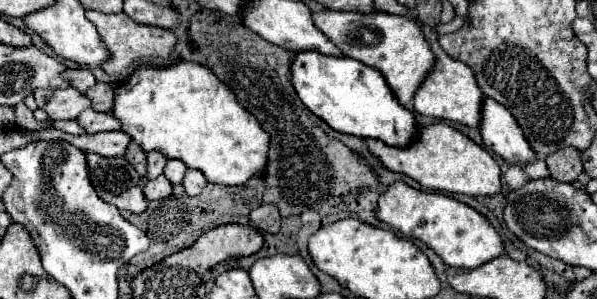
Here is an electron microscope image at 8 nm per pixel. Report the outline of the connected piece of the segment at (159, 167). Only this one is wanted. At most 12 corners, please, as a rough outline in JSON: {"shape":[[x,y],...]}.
{"shape":[[158,150],[148,152],[148,178],[162,174],[168,158]]}

